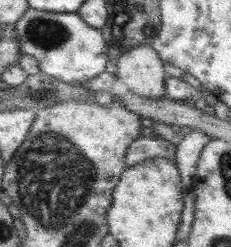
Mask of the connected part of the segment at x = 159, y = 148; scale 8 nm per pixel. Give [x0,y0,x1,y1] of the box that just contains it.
[126,136,176,167]

